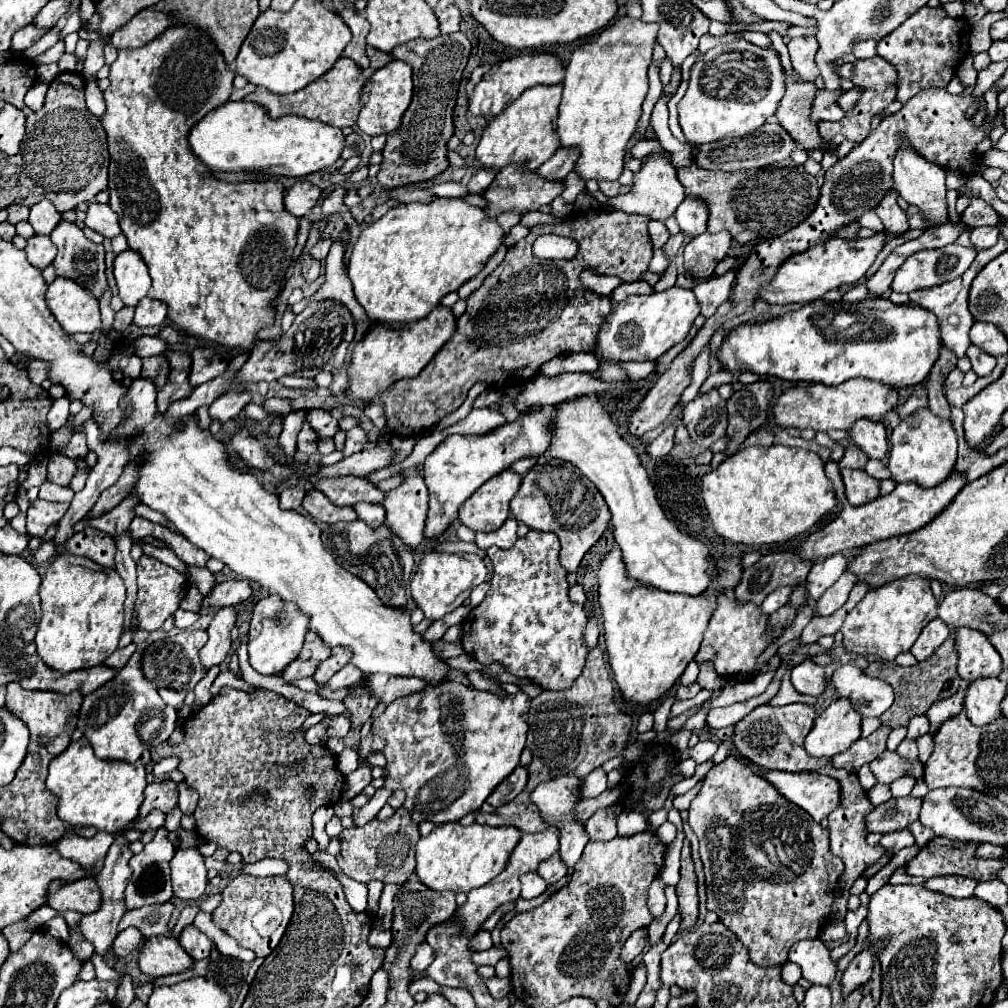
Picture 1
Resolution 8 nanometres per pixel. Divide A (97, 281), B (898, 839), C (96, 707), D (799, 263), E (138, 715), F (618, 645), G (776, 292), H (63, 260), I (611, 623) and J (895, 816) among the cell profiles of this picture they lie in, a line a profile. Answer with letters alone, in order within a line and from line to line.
A H
B
C E
D G
F I
J

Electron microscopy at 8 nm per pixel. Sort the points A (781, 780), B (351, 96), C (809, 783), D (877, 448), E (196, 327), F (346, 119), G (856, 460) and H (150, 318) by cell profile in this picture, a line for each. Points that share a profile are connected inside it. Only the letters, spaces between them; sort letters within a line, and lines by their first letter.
A C
B F
D
E
G
H

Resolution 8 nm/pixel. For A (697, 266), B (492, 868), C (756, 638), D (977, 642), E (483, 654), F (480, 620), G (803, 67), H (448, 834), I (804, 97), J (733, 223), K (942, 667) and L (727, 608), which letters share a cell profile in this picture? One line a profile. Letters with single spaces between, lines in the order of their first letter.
A
B H
C L
D
E F
G
I
J
K

